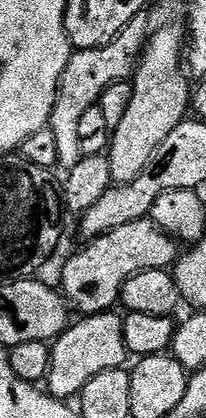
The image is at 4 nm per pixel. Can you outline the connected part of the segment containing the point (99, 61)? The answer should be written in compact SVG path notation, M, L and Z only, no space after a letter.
M144 16L131 19L131 23L127 23L127 27L123 27L123 31L111 39L111 43L98 49L79 49L70 56L61 76L61 86L57 88L53 115L48 123L59 147L59 162L66 170L75 167L75 163L82 158L75 139L75 127L79 127L79 119L86 113L87 107L98 104L107 87L120 81L129 81L137 72L137 63L147 44L145 20Z

